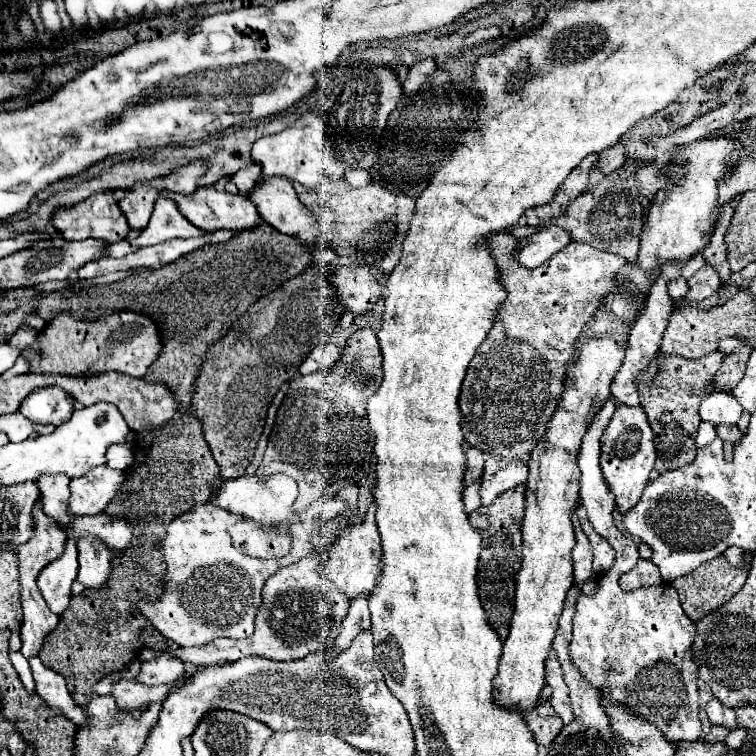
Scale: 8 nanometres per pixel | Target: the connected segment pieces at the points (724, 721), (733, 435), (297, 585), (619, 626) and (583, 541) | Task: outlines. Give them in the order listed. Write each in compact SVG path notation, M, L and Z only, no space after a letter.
M716 698L706 704L706 714L708 714L710 722L716 724L716 726L724 726L726 730L736 730L738 728L736 718L734 718L734 710L728 708L728 706L724 706Z
M720 426L720 430L716 430L718 432L718 436L722 438L722 440L728 440L728 442L740 442L742 438L744 438L744 432L738 428L738 426Z
M312 554L298 564L280 568L264 584L264 602L256 616L256 630L242 640L216 638L200 648L176 648L174 654L194 666L208 666L220 662L236 662L246 656L260 656L278 662L290 662L306 658L312 652L324 650L336 636L340 622L348 612L348 598L338 594L336 586L320 574L320 566L326 554Z
M606 400L584 436L578 464L582 470L580 502L594 530L616 550L616 560L608 572L598 576L596 592L592 596L580 594L576 600L572 618L574 630L568 644L570 660L580 670L586 684L598 692L610 692L618 704L654 724L668 742L698 740L702 734L702 724L698 720L698 666L692 660L696 624L684 614L676 590L666 582L632 592L620 588L620 576L630 571L640 556L638 544L626 538L614 524L612 512L616 510L616 498L604 482L600 468L600 436L614 410L616 404Z
M578 514L572 516L572 522L576 526L576 546L572 550L572 560L574 560L574 584L582 586L586 580L590 580L594 576L592 570L592 552L590 552L590 542L586 538L586 534L580 528L578 522Z

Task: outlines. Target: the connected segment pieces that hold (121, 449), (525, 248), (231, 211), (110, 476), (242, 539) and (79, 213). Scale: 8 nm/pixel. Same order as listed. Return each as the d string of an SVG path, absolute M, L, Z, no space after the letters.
M112 444L106 452L106 464L112 468L128 468L132 464L132 446L130 444Z
M548 226L530 238L522 238L520 248L516 250L514 256L522 266L536 268L568 244L570 244L570 232L566 232L560 226Z
M214 184L212 186L198 186L194 190L194 194L176 194L170 190L160 190L162 198L172 198L178 206L178 210L198 228L202 230L218 230L218 228L228 228L228 230L244 230L250 226L260 224L260 214L256 212L256 208L252 206L252 202L248 202L246 196L240 194L230 194L226 190L218 190Z
M106 464L90 468L84 476L70 480L68 510L72 514L100 514L106 506L124 494L124 470L112 470Z
M242 518L238 526L228 530L234 548L254 558L282 558L290 552L290 524L264 524L252 518Z
M96 192L94 196L90 196L88 200L74 204L70 208L62 206L58 208L52 218L50 224L60 232L62 238L66 240L86 240L86 238L102 238L108 244L120 242L126 238L128 234L128 220L124 218L124 212L120 210L120 206L116 204L116 200L112 198L110 192Z

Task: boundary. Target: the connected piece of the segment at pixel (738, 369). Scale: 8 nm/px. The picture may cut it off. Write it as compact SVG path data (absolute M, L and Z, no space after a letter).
M730 354L724 360L724 366L714 376L714 386L718 392L732 392L736 384L744 378L746 354Z

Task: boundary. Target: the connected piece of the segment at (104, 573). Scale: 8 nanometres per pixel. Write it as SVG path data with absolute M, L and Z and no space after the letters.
M84 538L78 546L78 582L84 584L84 588L94 588L100 590L110 580L112 574L112 564L110 564L110 554L108 550L100 550L96 546L100 542L98 538Z

